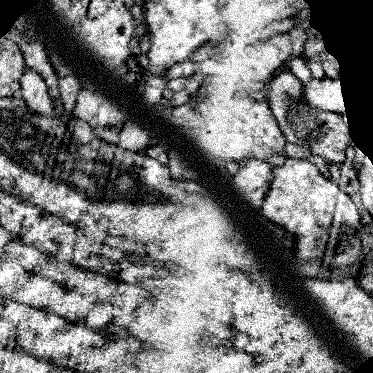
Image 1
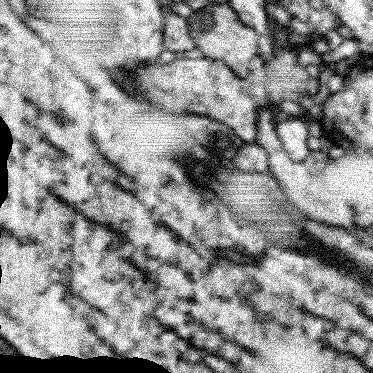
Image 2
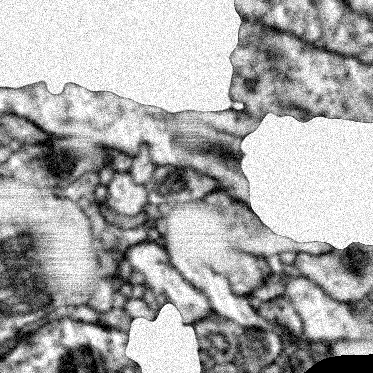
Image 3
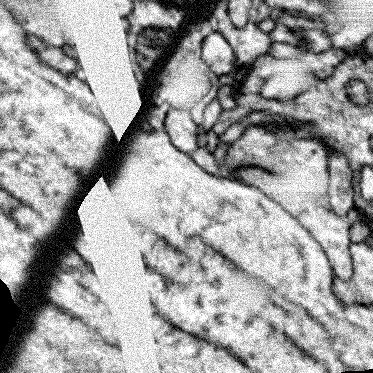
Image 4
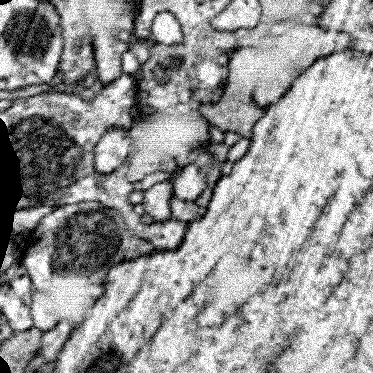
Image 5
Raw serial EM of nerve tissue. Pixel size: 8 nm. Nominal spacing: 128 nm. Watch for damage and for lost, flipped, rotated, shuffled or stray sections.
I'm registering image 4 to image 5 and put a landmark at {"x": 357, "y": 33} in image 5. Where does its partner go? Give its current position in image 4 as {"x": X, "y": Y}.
{"x": 353, "y": 299}

